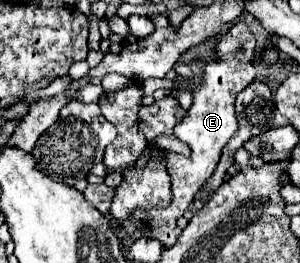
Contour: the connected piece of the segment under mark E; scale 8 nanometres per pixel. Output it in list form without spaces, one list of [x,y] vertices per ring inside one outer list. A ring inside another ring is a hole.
[[[237,22],[227,34],[217,36],[215,44],[215,60],[203,64],[203,78],[193,92],[193,106],[187,116],[175,126],[175,136],[191,146],[191,156],[177,156],[167,152],[165,164],[169,168],[169,176],[173,180],[173,202],[167,208],[151,208],[151,210],[135,210],[131,220],[139,226],[139,230],[147,238],[157,238],[163,246],[173,246],[177,242],[177,220],[187,212],[195,194],[201,190],[205,180],[215,172],[223,146],[237,132],[239,124],[235,118],[235,98],[237,94],[255,80],[255,38],[249,26]]]

